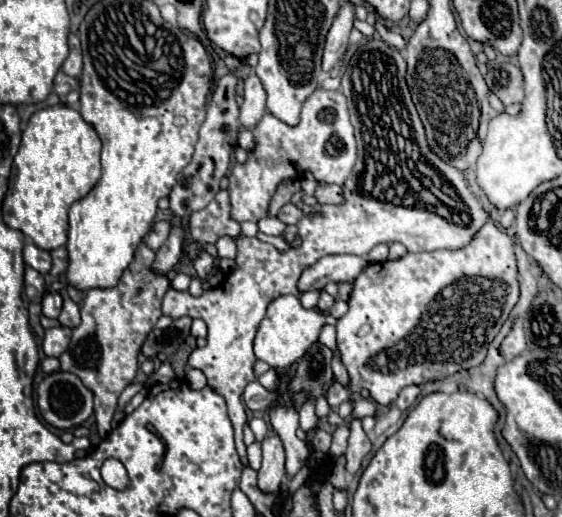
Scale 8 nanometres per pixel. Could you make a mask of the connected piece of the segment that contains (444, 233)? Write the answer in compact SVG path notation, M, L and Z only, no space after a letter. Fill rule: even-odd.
M382 39L362 43L348 61L342 75L342 93L348 99L350 121L358 141L358 161L354 165L354 173L344 183L346 201L342 205L320 205L320 215L298 221L298 235L302 237L302 245L298 249L280 253L274 245L262 243L258 237L242 235L236 241L238 269L230 271L224 283L204 291L200 297L192 297L188 291L176 289L170 289L164 297L164 315L170 315L172 319L184 315L192 319L200 317L208 327L206 347L196 347L190 353L188 365L200 369L206 375L208 385L226 399L242 463L248 463L246 445L242 441L242 427L248 421L242 405L242 391L256 379L252 371L256 363L252 339L268 303L276 295L300 295L300 291L296 291L296 283L304 267L332 253L368 255L374 245L394 241L402 243L410 253L462 249L472 241L482 225L490 221L488 213L468 189L464 173L444 163L430 149L404 75L406 63L402 55ZM376 119L386 119L386 123L396 119L396 131L386 131L384 127L374 131L376 125L372 121ZM366 153L370 153L370 175L366 175Z

